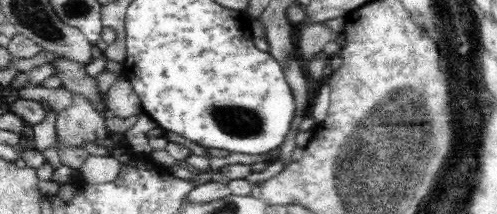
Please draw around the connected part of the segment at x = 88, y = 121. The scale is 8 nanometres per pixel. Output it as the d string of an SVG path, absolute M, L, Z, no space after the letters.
M72 94L72 104L56 115L55 132L59 144L71 147L82 147L85 142L103 145L105 138L109 137L105 130L105 115L93 108L91 100L87 100L81 94Z

